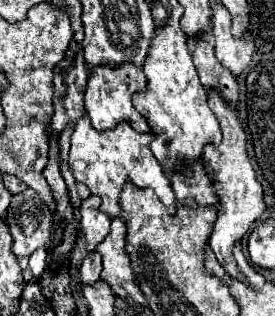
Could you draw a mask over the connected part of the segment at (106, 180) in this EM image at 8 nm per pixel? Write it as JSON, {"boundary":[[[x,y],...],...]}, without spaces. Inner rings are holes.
{"boundary":[[[88,114],[76,122],[76,128],[70,138],[70,154],[68,154],[68,166],[74,178],[90,188],[92,194],[98,194],[102,198],[100,210],[106,212],[110,218],[120,216],[118,198],[122,192],[122,186],[126,178],[130,178],[138,188],[152,188],[160,202],[168,208],[168,212],[174,212],[176,198],[170,184],[170,178],[162,172],[162,166],[158,160],[154,160],[154,154],[150,152],[150,140],[154,140],[154,132],[140,134],[134,128],[130,128],[130,122],[122,122],[112,130],[98,132],[92,128]]]}

